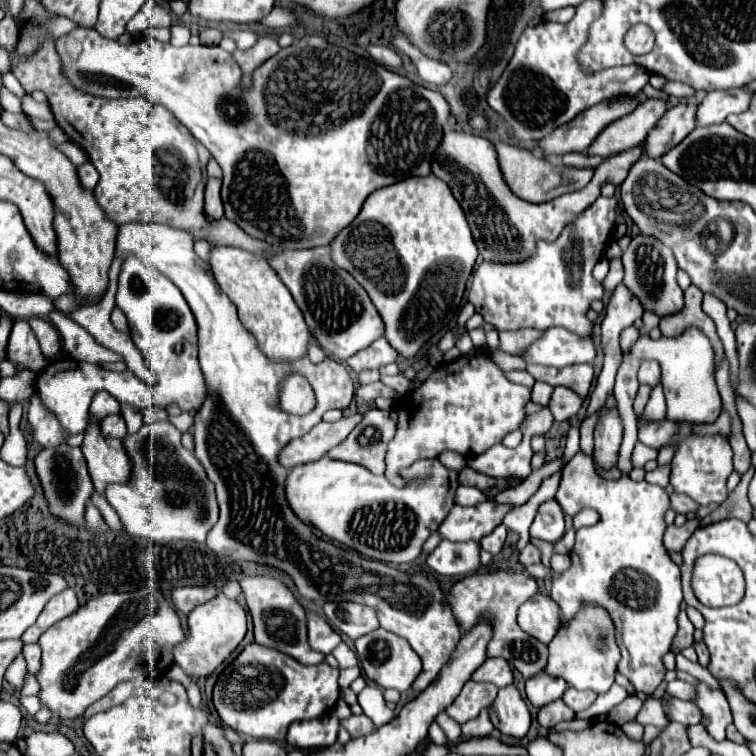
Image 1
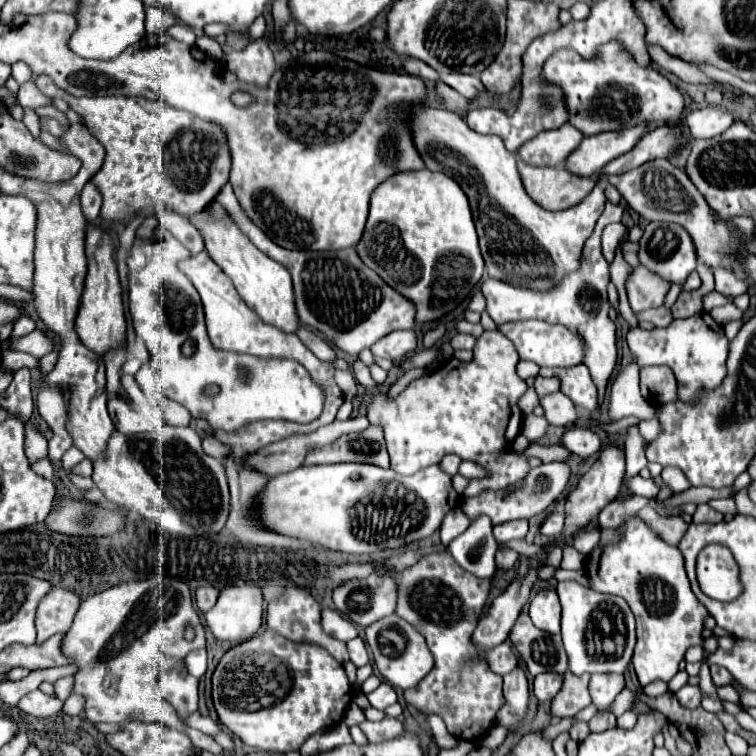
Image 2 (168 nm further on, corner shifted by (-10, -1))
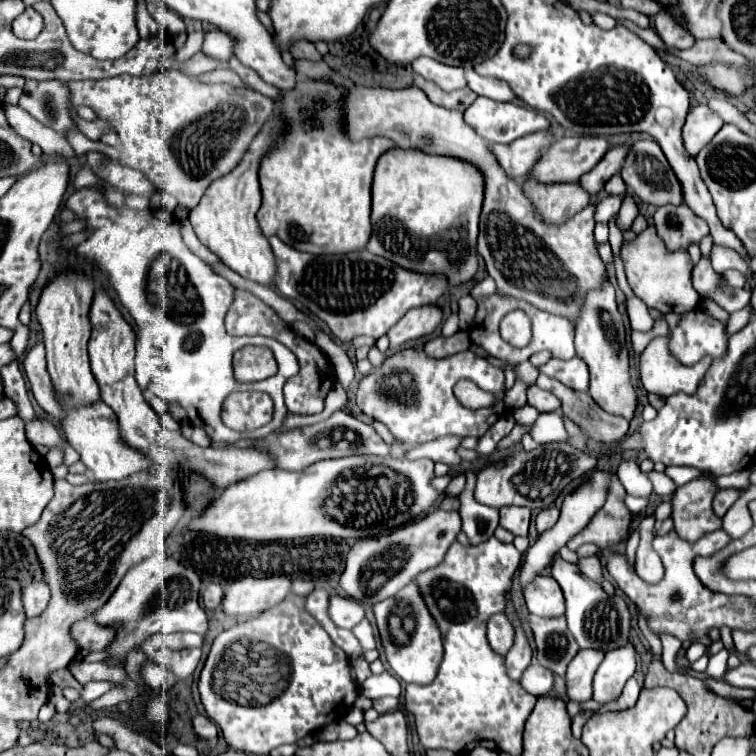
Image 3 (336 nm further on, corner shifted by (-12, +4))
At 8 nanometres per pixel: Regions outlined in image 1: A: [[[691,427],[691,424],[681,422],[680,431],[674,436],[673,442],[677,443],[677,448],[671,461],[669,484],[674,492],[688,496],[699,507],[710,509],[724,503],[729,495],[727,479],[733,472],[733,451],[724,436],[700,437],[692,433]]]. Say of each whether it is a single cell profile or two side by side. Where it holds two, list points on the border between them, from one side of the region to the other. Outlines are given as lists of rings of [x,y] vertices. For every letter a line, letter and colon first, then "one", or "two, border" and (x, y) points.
A: one

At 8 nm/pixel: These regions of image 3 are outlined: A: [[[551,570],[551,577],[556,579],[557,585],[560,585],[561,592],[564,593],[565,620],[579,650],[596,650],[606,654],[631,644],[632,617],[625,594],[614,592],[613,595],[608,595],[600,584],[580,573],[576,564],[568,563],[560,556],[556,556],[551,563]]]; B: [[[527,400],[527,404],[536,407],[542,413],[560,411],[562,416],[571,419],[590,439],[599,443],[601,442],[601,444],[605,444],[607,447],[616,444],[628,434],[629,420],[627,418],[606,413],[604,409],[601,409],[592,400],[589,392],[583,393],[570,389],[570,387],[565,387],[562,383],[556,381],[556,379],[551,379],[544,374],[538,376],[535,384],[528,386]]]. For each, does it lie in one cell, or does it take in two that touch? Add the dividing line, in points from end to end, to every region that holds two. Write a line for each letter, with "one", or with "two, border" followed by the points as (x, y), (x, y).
A: one
B: two, border (534, 384), (552, 392), (561, 402), (560, 410)

